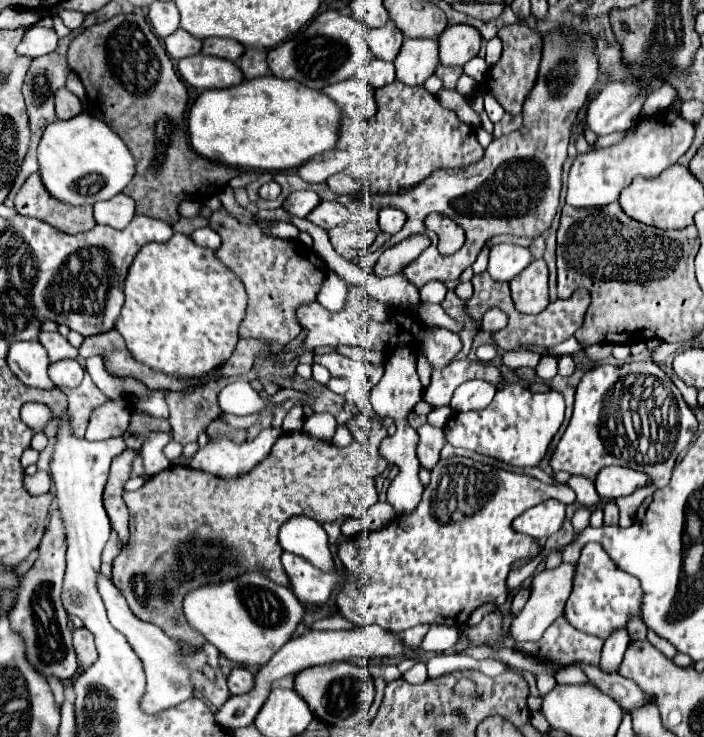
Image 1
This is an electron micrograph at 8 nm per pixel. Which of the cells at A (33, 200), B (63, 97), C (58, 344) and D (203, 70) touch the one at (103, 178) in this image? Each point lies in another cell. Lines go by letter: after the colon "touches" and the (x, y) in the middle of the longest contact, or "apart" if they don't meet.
A: touches (58, 199)
B: touches (70, 117)
C: apart
D: apart

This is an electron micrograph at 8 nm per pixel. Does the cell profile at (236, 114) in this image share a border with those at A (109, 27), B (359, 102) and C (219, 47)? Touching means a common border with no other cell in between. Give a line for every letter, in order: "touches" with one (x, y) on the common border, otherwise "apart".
A: touches (202, 155)
B: touches (332, 100)
C: apart

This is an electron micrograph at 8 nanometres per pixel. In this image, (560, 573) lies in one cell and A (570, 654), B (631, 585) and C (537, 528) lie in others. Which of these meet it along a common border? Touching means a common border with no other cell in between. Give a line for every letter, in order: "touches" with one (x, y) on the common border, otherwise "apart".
A: touches (541, 636)
B: touches (570, 589)
C: apart

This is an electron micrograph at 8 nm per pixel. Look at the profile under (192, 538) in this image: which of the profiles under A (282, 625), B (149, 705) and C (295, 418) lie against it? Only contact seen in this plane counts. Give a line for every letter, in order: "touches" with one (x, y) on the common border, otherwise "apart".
A: touches (220, 581)
B: touches (148, 621)
C: touches (293, 431)

